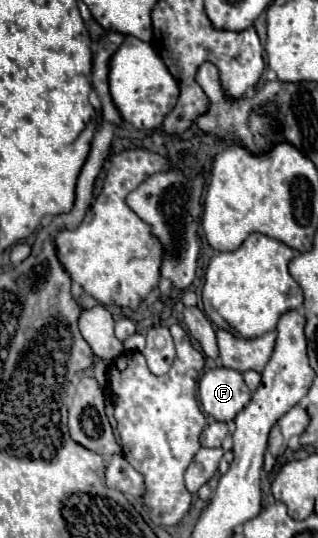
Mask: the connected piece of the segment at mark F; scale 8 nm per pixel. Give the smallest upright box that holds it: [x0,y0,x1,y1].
[199,367,251,421]

